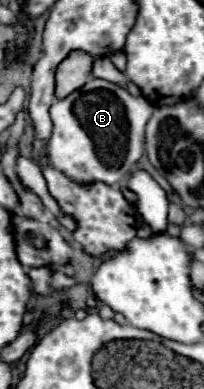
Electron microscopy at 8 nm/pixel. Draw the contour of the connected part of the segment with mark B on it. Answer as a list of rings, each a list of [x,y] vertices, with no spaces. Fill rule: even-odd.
[[[89,79],[81,89],[51,105],[53,133],[49,137],[51,165],[79,185],[101,181],[109,187],[121,185],[125,175],[137,165],[145,145],[145,125],[153,105],[143,97],[133,97],[127,89],[105,81]]]

